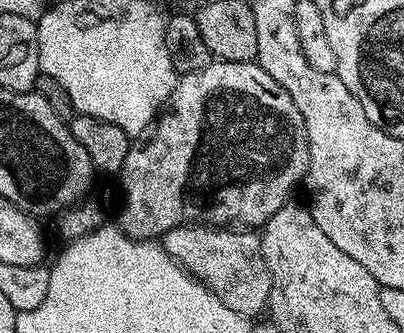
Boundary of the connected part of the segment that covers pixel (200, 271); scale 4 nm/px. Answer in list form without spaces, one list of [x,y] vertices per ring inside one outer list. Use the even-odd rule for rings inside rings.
[[[203,222],[181,223],[162,238],[164,251],[175,259],[193,279],[219,297],[234,313],[256,317],[268,306],[270,273],[262,253],[260,235],[252,229],[231,231],[228,225],[205,225]]]

